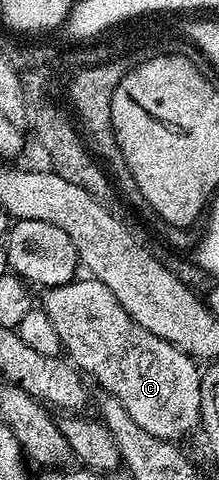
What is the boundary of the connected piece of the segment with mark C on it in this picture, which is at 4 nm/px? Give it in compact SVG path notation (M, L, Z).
M93 277L82 278L75 278L74 282L65 283L59 287L47 287L41 292L41 310L48 313L48 321L52 321L52 325L56 328L56 333L60 333L63 352L68 356L70 362L78 368L79 372L85 373L87 376L90 374L103 387L101 390L105 394L115 395L120 401L120 405L124 405L124 409L128 409L128 417L132 417L132 421L136 421L136 425L140 425L140 429L148 429L148 433L152 433L152 437L160 437L171 441L181 440L181 435L188 434L193 427L195 430L200 423L200 381L202 376L199 364L191 359L189 355L185 355L179 347L172 346L168 341L148 333L148 329L136 325L132 321L132 317L128 317L128 313L124 313L124 305L120 305L120 301L116 301L116 297L112 297L112 289L108 289L108 285L104 285L100 280Z

